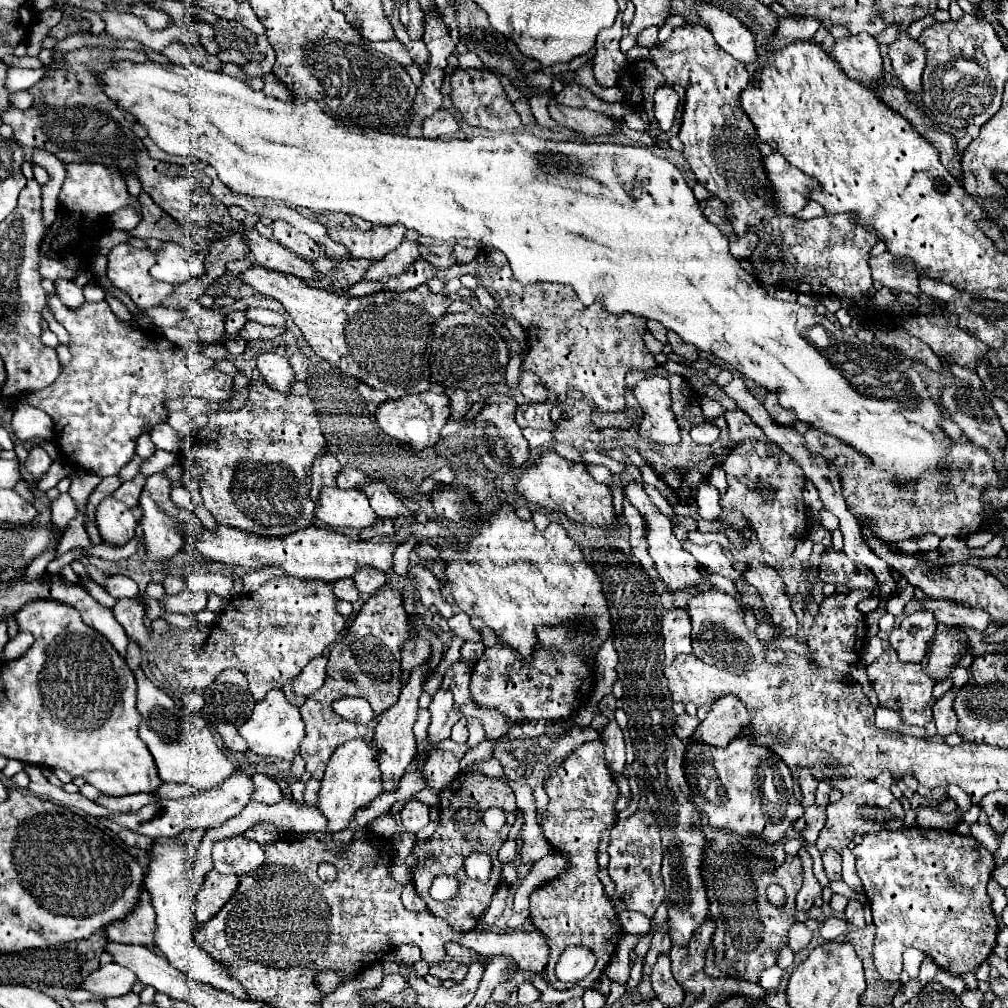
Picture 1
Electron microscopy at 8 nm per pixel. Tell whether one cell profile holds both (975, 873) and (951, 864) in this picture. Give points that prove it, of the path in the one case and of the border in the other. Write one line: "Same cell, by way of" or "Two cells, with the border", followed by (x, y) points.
Same cell, by way of (972, 872)

